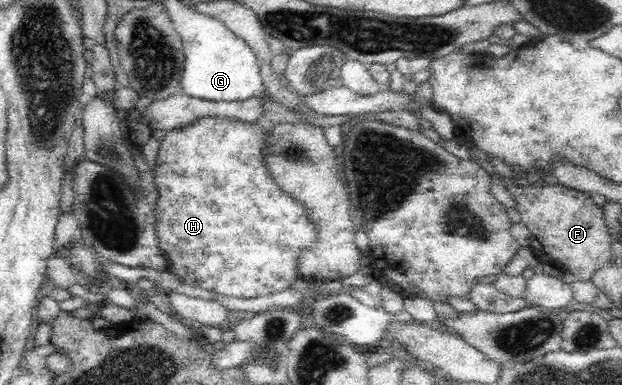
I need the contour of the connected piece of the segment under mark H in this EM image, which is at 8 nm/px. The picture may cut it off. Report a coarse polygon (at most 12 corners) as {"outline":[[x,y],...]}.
{"outline":[[198,118],[153,167],[168,271],[289,289],[318,231],[265,171],[268,129]]}

